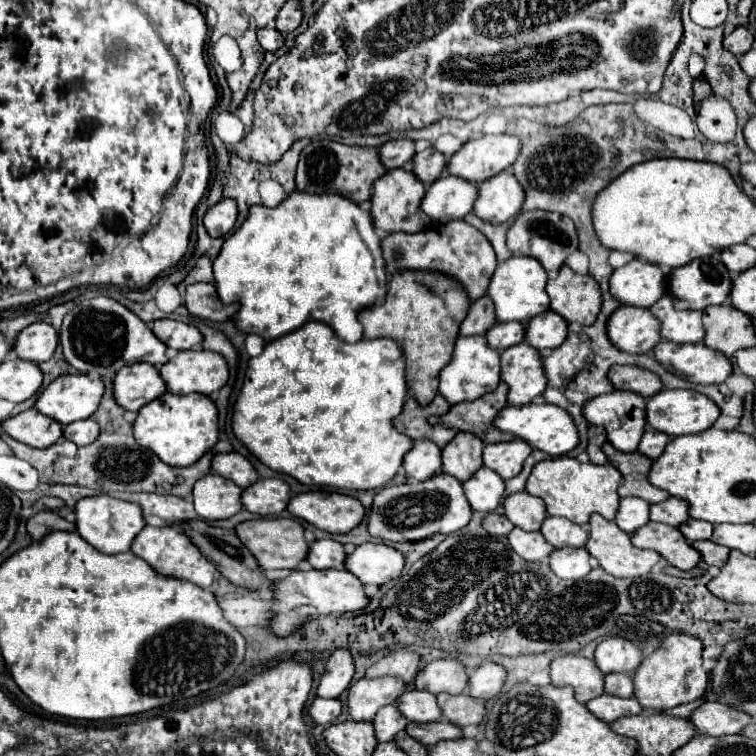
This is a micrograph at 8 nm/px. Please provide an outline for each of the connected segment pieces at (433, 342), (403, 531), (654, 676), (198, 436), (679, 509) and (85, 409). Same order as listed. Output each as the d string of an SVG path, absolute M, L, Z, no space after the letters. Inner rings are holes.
M402 270L392 276L384 304L362 310L358 320L364 326L364 338L386 336L400 342L406 354L408 390L416 396L420 406L426 406L438 394L440 370L452 360L454 342L468 308L468 294L452 276L430 270Z
M438 474L426 482L386 486L376 498L368 520L368 532L388 542L414 542L434 534L452 534L472 518L472 508L462 492L462 482L450 474Z
M670 634L662 644L642 660L634 676L634 698L648 710L664 712L674 706L698 700L708 686L708 674L702 668L702 642L688 634Z
M172 394L146 404L134 422L134 438L138 444L154 450L162 462L166 464L194 464L218 442L218 410L216 404L204 394ZM172 460L188 460L188 462L172 462Z
M670 496L668 500L652 504L652 508L650 508L650 520L654 520L654 522L664 522L664 524L670 524L670 526L680 526L688 518L690 518L688 504L682 498Z
M86 374L58 376L38 398L36 410L58 420L60 424L72 424L90 418L102 400L104 382L90 380Z

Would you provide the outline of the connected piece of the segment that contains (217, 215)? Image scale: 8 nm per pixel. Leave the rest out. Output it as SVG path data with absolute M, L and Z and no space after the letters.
M226 198L222 202L218 202L216 206L212 206L206 216L204 216L204 228L212 238L220 238L224 234L228 234L234 224L236 224L236 216L238 216L238 208L234 204L234 200Z

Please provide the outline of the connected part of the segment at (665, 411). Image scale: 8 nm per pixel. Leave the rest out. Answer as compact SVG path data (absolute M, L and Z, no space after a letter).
M660 390L658 394L654 394L648 400L648 408L646 410L648 410L648 424L654 430L664 432L668 436L704 432L720 416L718 404L714 404L714 400L710 400L708 396L704 396L700 392L694 392L694 390Z

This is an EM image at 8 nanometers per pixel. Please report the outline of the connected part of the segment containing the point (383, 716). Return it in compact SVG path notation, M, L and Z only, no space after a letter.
M390 704L390 706L384 706L378 710L372 724L374 724L376 740L378 742L390 742L400 730L406 728L408 720L398 712L398 708L394 708L394 704Z

